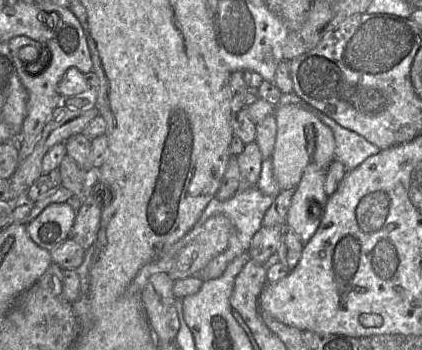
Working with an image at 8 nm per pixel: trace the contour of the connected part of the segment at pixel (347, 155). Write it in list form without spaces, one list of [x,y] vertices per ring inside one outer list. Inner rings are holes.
[[[294,92],[282,94],[276,109],[280,106],[295,104],[311,112],[318,117],[324,124],[331,128],[335,141],[335,159],[341,161],[347,172],[350,172],[360,165],[368,157],[378,154],[381,149],[367,141],[361,135],[348,130],[334,120],[307,104]]]

